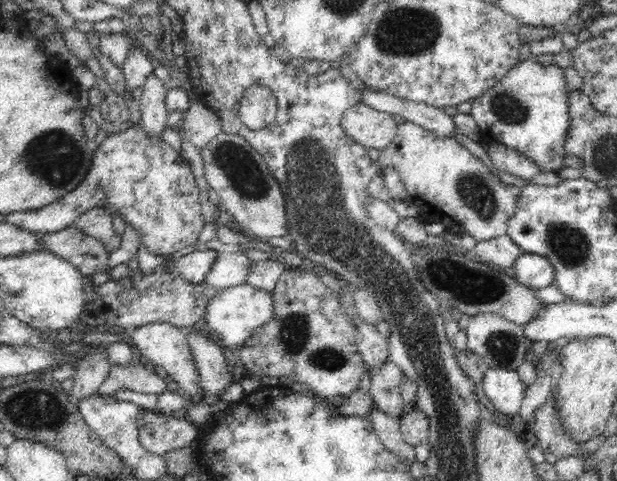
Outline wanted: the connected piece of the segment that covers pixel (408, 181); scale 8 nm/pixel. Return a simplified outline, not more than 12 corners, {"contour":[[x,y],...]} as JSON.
{"contour":[[399,125],[380,150],[411,203],[478,242],[506,234],[521,187],[455,137]]}

